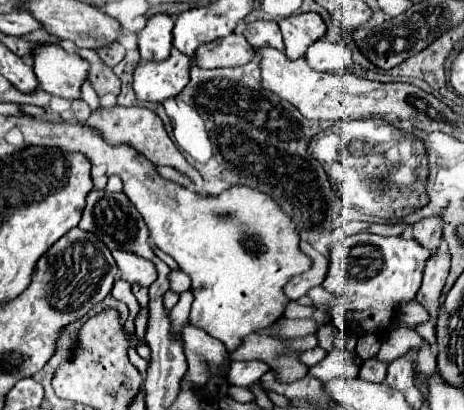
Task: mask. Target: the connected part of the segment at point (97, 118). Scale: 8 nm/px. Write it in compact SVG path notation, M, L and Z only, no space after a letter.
M115 106L115 108L99 108L97 112L93 112L85 122L81 122L83 126L89 126L93 130L97 130L101 134L101 138L105 138L105 142L119 146L119 144L127 144L133 146L139 154L143 154L145 158L149 158L149 162L153 162L155 166L171 166L175 170L179 170L181 174L189 176L191 182L197 186L197 192L203 194L203 178L199 176L199 172L185 160L185 156L181 154L181 150L173 144L173 140L167 136L161 118L149 110L149 108L141 108L141 106L131 106L131 108L123 108L123 106Z

